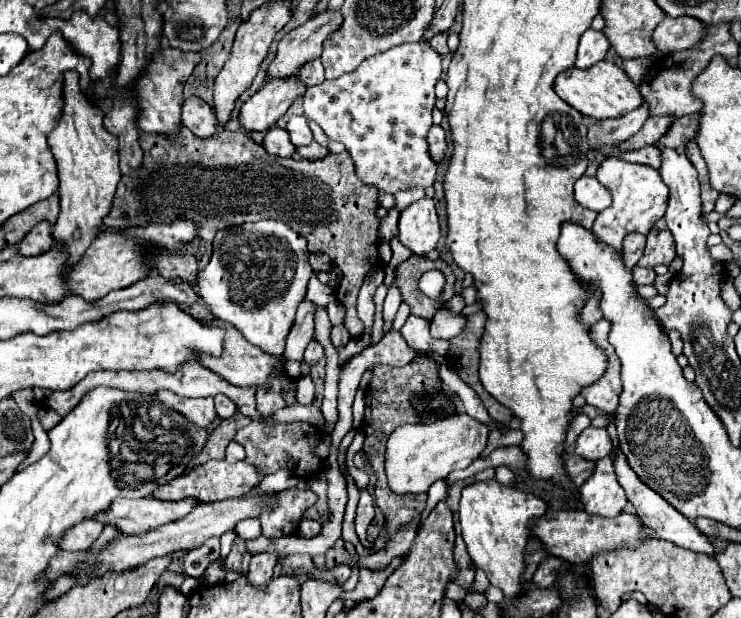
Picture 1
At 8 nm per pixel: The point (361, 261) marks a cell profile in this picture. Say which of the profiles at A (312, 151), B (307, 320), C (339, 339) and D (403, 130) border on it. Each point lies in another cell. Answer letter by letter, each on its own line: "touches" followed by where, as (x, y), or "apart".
A: touches (315, 158)
B: apart
C: touches (347, 330)
D: touches (356, 172)

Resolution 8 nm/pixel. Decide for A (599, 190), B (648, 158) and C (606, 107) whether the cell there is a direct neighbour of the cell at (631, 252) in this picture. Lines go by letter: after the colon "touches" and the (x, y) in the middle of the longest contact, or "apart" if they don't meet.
A: apart
B: apart
C: apart

